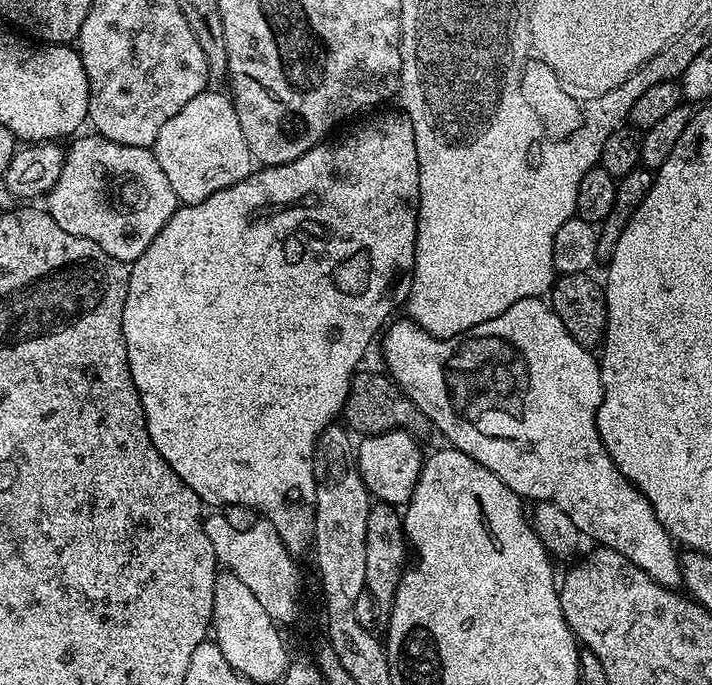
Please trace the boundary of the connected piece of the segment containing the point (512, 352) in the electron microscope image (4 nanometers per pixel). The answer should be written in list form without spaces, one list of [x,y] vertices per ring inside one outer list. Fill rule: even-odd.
[[[540,298],[519,300],[502,314],[498,314],[470,330],[460,332],[457,336],[447,338],[429,336],[428,333],[413,324],[411,319],[403,319],[398,321],[397,324],[395,322],[389,323],[383,333],[383,336],[385,335],[384,364],[388,367],[386,369],[387,375],[400,387],[405,396],[409,396],[415,402],[417,408],[424,413],[425,421],[429,425],[433,424],[448,439],[445,441],[451,447],[456,448],[459,452],[465,452],[470,458],[474,458],[474,462],[478,462],[486,470],[494,473],[517,496],[521,498],[529,496],[532,502],[551,500],[553,504],[562,506],[562,510],[566,510],[570,522],[574,522],[574,526],[578,526],[580,533],[587,539],[589,536],[590,539],[596,540],[592,542],[597,545],[613,548],[618,554],[630,558],[630,562],[634,562],[634,566],[646,570],[662,586],[675,589],[681,587],[680,557],[677,547],[675,549],[672,546],[672,544],[674,545],[673,537],[668,535],[668,531],[664,529],[662,522],[654,514],[648,499],[620,473],[618,466],[612,464],[610,454],[600,437],[600,431],[596,425],[596,415],[604,397],[604,387],[600,381],[600,365],[597,357],[589,349],[584,348],[578,342],[574,342],[574,338],[570,338],[570,330],[566,330],[566,326],[562,326],[562,318],[558,318],[558,314],[552,307]]]

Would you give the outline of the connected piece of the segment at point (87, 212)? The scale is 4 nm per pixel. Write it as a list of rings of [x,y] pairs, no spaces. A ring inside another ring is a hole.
[[[99,134],[84,135],[67,145],[60,176],[68,176],[68,204],[60,204],[60,216],[54,222],[78,238],[90,238],[114,258],[134,261],[176,212],[176,195],[152,148],[116,144]]]

